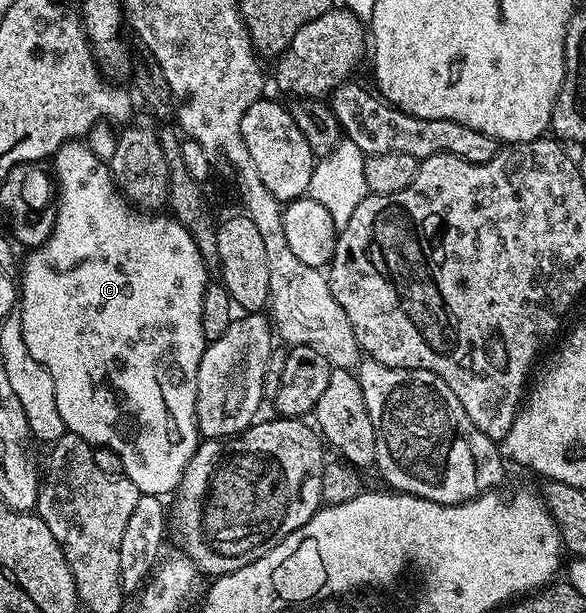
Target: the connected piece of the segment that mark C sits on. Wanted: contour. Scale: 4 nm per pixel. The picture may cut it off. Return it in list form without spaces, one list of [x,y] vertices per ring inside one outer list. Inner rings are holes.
[[[84,141],[64,143],[54,156],[54,179],[58,184],[56,224],[48,240],[29,254],[32,256],[25,261],[24,267],[22,263],[22,284],[18,289],[18,318],[22,337],[34,361],[41,363],[50,373],[50,377],[54,377],[54,397],[58,401],[58,413],[62,413],[65,428],[90,444],[114,449],[114,453],[122,457],[123,475],[134,481],[141,495],[168,497],[180,484],[182,473],[202,439],[201,431],[197,427],[196,398],[199,362],[202,361],[206,346],[202,331],[202,303],[210,276],[198,253],[198,245],[194,245],[194,237],[190,237],[188,230],[171,214],[145,213],[133,207],[117,187],[111,166],[105,160],[103,163],[86,144]]]

